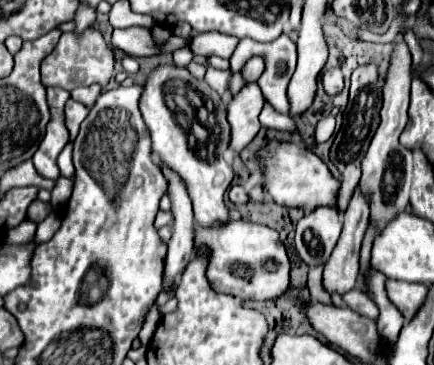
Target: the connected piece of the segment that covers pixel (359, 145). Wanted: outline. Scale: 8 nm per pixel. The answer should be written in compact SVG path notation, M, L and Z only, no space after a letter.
M360 66L354 70L352 74L352 84L350 84L350 104L344 110L344 120L342 120L342 128L336 134L332 148L330 148L330 160L332 164L338 168L340 172L340 192L338 192L338 212L342 214L348 206L348 200L354 192L354 188L360 182L360 162L368 150L368 144L378 128L380 122L380 112L382 108L382 80L378 78L378 70L376 66Z

